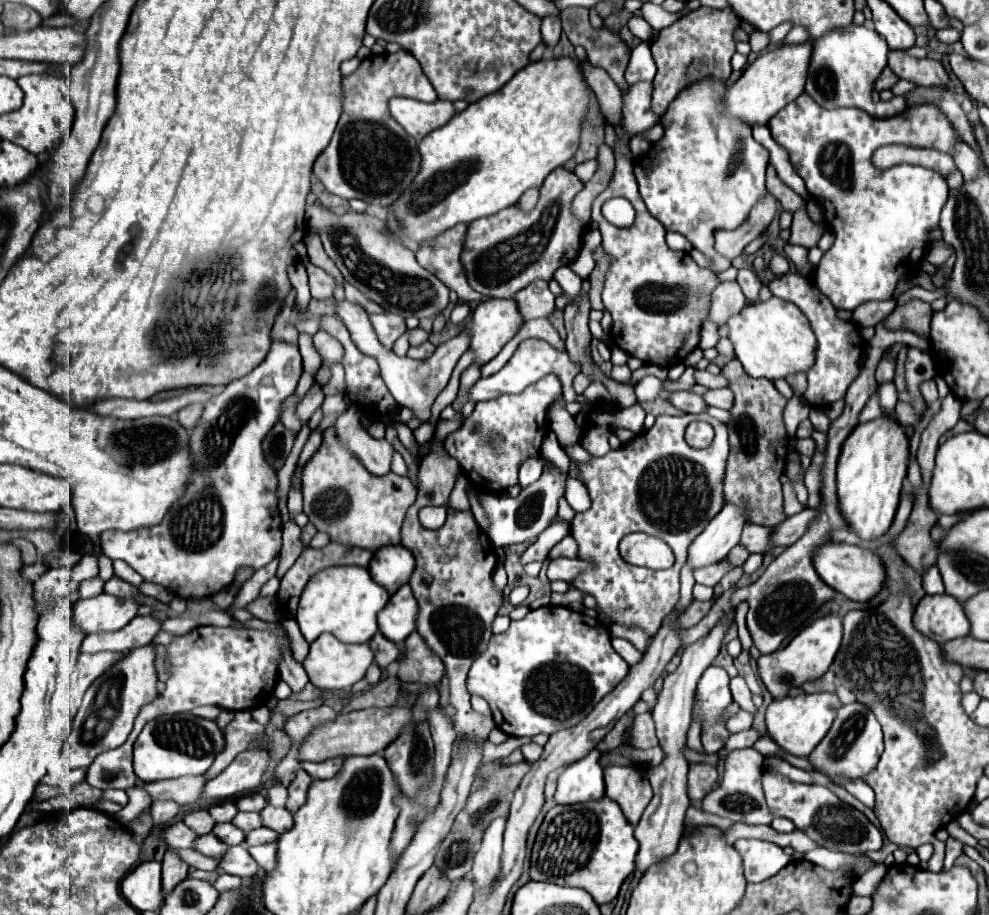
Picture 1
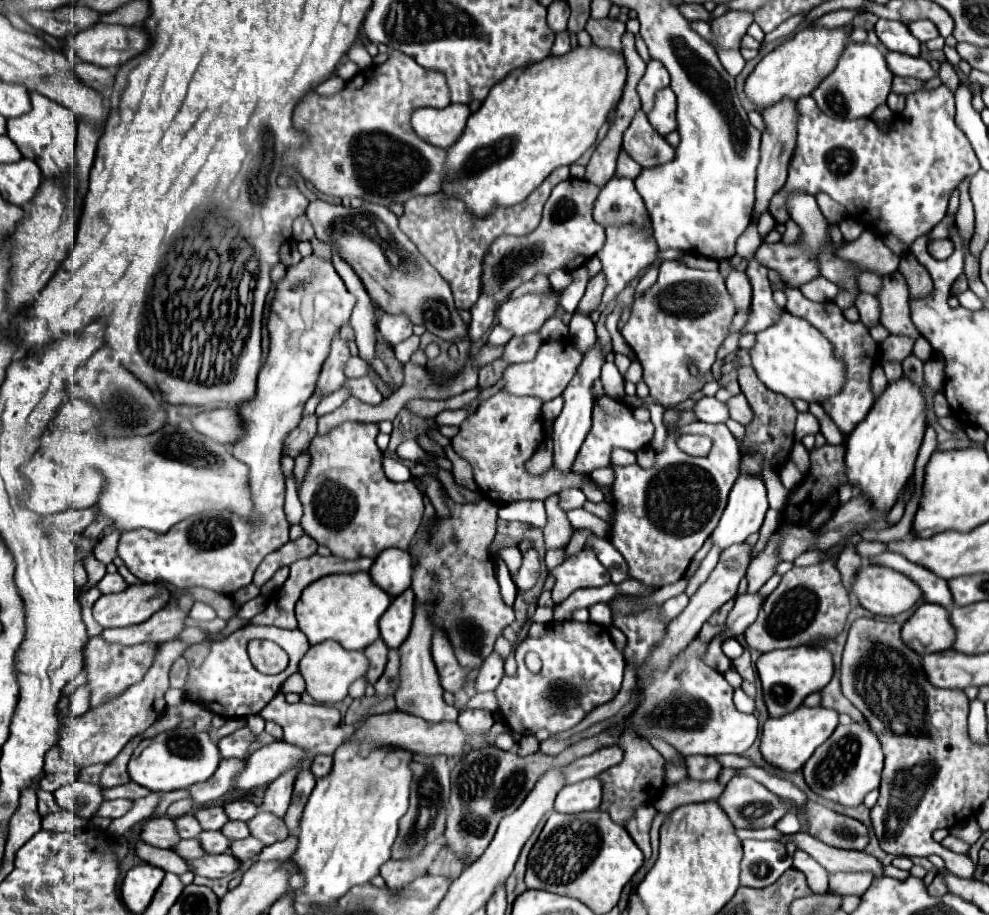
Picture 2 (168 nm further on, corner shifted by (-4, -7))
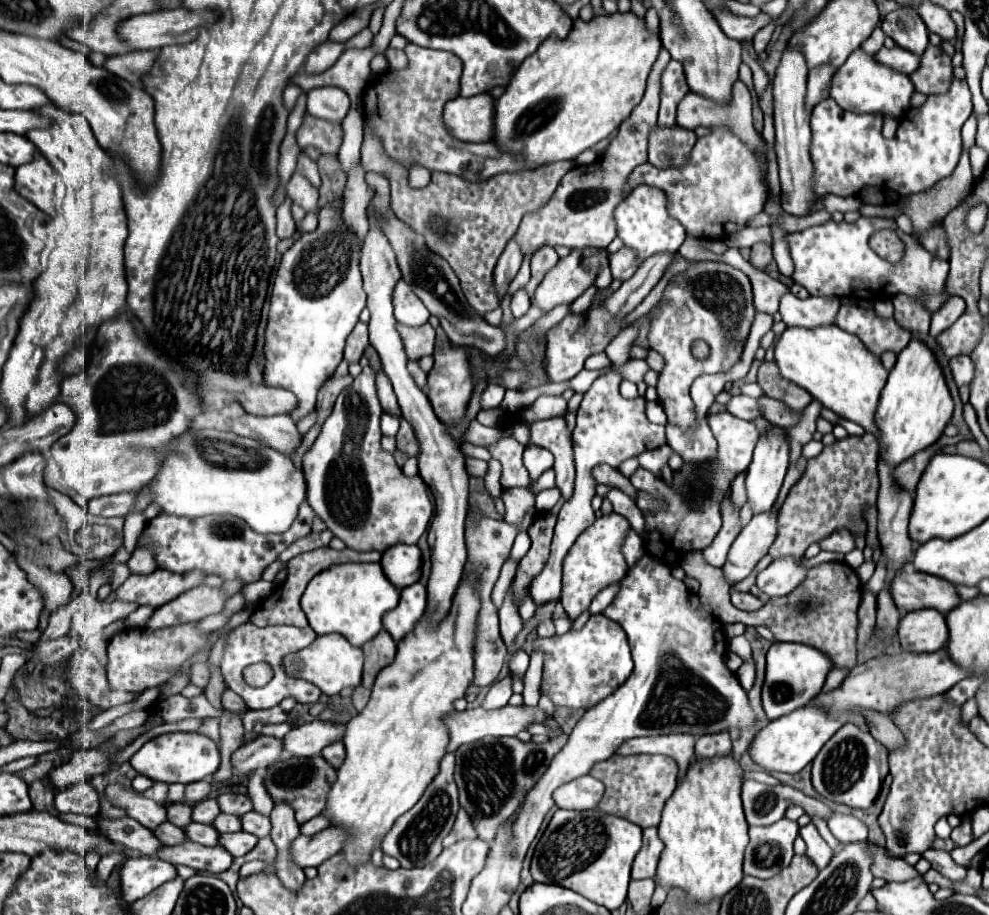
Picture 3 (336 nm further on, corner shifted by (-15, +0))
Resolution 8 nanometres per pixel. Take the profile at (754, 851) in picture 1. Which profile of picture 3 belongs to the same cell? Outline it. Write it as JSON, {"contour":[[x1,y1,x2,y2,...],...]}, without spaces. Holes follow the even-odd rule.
{"contour":[[787,817,769,827,749,827,749,845,745,849,743,873,769,879,787,867,793,859,793,841,799,825]]}

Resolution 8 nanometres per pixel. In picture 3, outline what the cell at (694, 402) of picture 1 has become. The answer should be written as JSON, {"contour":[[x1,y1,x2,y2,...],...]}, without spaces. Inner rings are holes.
{"contour":[[735,395,729,403,727,403,727,411,733,413,739,419,747,419,753,421,757,417,761,417,761,405,757,399,751,399,747,395]]}

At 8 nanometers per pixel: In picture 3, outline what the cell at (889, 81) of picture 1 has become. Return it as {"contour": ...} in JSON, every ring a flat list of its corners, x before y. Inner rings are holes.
{"contour":[[929,45,921,55,921,65,915,73,909,75,915,85,915,91,925,95,941,95,947,93,953,81,953,65,951,57,941,49]]}

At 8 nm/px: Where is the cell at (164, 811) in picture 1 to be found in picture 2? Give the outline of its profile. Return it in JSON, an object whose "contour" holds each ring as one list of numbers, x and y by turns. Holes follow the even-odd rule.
{"contour":[[186,798,186,800,172,802,170,808,168,808,168,812,166,812,166,816,174,820,174,818,180,818,180,816,184,816,184,814,188,814,188,812,192,812,192,802]]}

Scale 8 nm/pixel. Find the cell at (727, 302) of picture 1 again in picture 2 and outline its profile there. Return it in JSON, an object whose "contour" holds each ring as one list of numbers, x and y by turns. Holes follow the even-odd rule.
{"contour":[[732,270,732,272,726,276,726,288,728,288,728,294,732,296,734,306,736,306,738,312,750,308,752,288,750,288,750,282,748,282,748,278,746,278,744,272]]}

